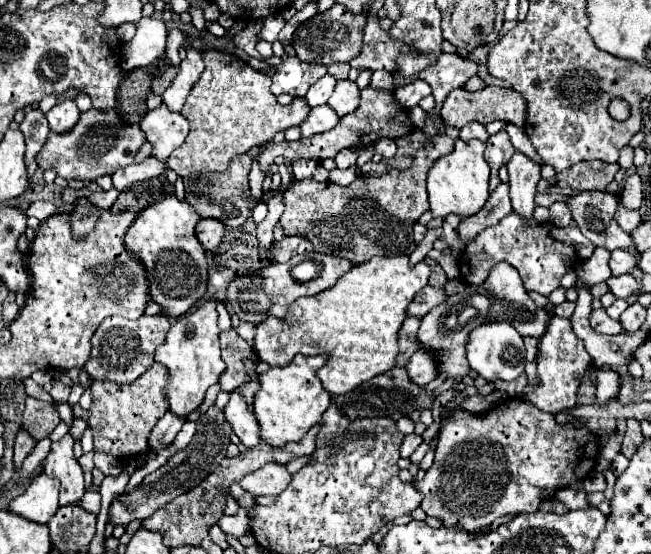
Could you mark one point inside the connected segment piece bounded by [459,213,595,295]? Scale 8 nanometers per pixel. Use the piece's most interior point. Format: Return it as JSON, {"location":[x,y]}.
{"location":[539,250]}

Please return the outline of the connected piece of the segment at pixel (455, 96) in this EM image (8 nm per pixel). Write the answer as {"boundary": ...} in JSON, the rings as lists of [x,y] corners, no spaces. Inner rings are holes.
{"boundary":[[[489,85],[481,91],[469,93],[461,87],[461,89],[455,89],[447,95],[445,105],[443,105],[443,123],[449,127],[455,127],[455,129],[461,129],[471,121],[477,121],[483,125],[487,125],[491,121],[507,121],[507,123],[513,123],[517,127],[523,127],[525,125],[525,117],[523,117],[525,113],[523,111],[525,111],[525,103],[523,103],[521,95],[517,95],[517,91],[513,91],[513,89]]]}

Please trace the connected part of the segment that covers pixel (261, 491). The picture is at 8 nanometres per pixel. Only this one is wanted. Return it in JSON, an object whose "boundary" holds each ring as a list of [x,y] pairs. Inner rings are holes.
{"boundary":[[[265,465],[255,473],[249,473],[239,483],[245,491],[251,495],[281,495],[291,481],[291,473],[285,469],[285,465]]]}

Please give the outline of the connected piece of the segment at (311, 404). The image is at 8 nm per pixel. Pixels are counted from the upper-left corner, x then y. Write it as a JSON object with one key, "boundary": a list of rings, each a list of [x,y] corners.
{"boundary":[[[297,355],[289,365],[285,367],[271,367],[265,373],[259,375],[259,391],[253,399],[253,413],[261,427],[259,435],[261,441],[273,447],[281,447],[289,441],[299,441],[305,437],[305,433],[321,421],[321,415],[331,405],[329,393],[321,387],[321,381],[317,379],[317,369],[323,367],[327,361],[325,355],[305,357]]]}

